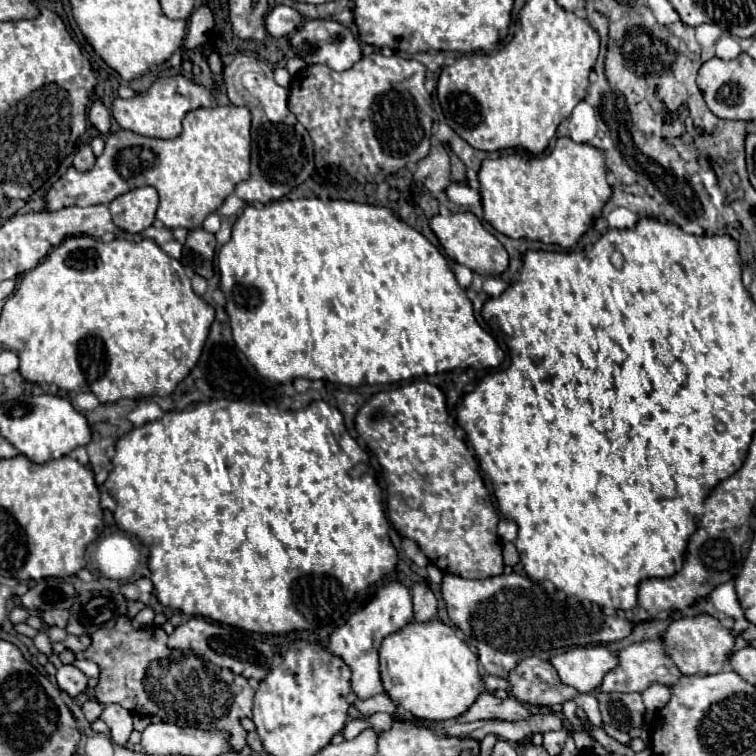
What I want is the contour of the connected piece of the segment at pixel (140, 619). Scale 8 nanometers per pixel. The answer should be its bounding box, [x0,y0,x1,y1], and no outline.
[131,607,155,629]

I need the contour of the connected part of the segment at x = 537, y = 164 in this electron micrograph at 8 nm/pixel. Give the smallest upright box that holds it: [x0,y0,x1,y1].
[479,137,611,247]

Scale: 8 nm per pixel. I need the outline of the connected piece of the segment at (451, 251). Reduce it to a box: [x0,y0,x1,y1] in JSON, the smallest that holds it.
[429,211,509,277]

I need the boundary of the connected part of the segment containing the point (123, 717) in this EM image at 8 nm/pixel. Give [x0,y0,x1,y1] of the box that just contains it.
[101,705,133,745]

